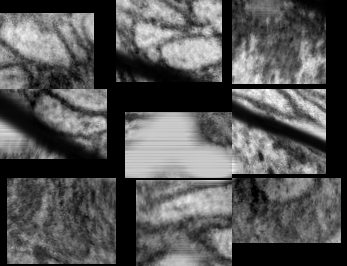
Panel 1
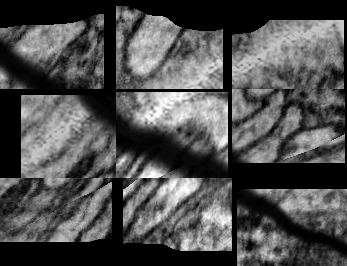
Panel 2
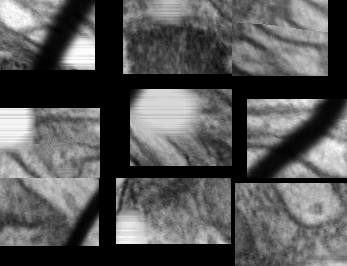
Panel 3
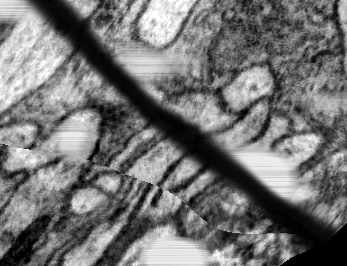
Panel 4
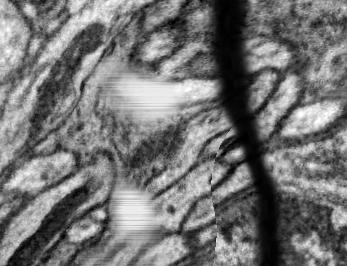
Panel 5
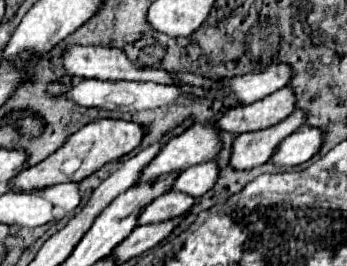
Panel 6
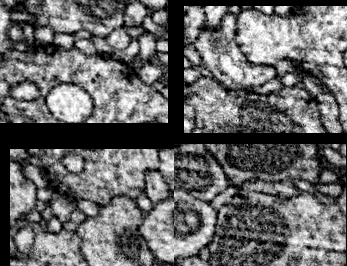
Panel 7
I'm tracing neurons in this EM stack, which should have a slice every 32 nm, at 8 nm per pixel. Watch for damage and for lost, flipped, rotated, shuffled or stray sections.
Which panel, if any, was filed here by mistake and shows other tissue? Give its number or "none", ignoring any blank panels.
7

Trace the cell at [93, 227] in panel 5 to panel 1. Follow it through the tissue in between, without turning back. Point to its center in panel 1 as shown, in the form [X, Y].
[190, 55]

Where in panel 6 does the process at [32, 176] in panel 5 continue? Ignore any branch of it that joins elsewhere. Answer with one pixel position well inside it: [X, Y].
[2, 166]

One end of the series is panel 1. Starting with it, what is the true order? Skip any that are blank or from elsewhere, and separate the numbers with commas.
1, 6, 3, 4, 2, 5

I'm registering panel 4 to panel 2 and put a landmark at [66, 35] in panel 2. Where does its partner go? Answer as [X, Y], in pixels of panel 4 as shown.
[85, 9]

